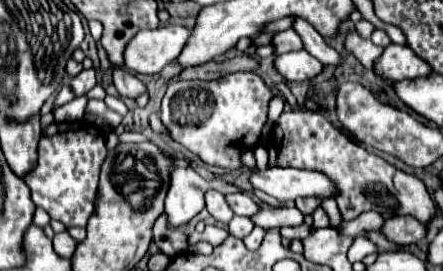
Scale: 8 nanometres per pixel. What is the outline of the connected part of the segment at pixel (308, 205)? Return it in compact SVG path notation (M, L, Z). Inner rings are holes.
M309 197L309 199L297 199L295 203L297 203L297 209L299 209L299 211L303 211L305 215L311 215L317 207L321 207L323 199L313 199L313 197Z

